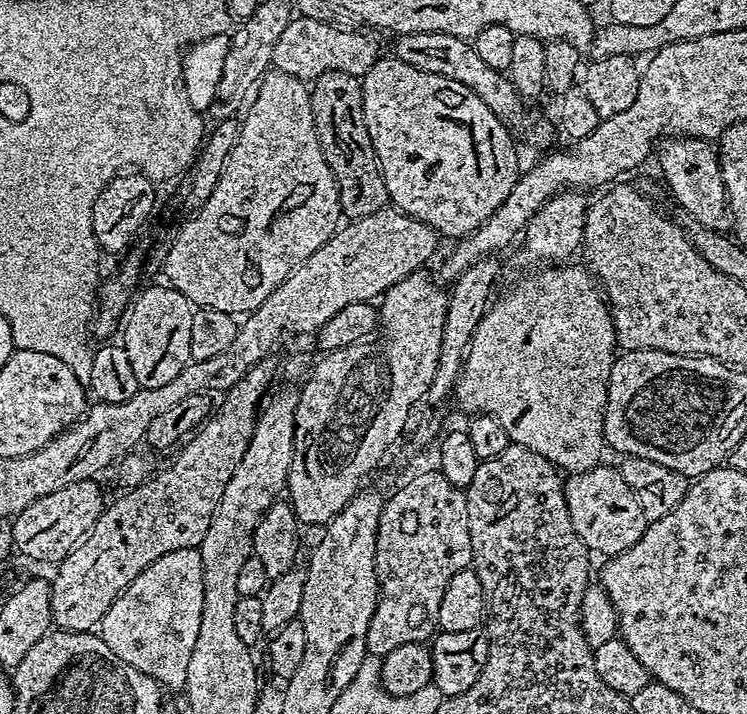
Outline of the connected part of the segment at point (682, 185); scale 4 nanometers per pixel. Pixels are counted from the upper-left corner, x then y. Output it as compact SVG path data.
M693 136L661 139L654 160L660 163L660 172L683 211L693 214L694 218L708 229L723 232L729 229L731 215L725 184L722 182L720 157L717 149L709 141L699 140Z

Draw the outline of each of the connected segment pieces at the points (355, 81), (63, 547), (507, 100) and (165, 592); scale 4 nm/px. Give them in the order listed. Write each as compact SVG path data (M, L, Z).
M330 70L311 81L310 91L318 142L336 179L341 213L348 220L357 220L389 207L386 178L380 169L374 142L370 142L370 130L366 130L361 77L346 74L342 70Z
M96 480L70 482L70 486L62 486L62 490L54 490L54 494L46 494L30 502L30 506L26 506L26 510L19 512L12 520L15 551L40 564L59 565L88 537L104 513L106 499L98 485Z
M405 32L397 35L395 40L395 59L418 70L426 70L426 74L442 74L442 78L454 78L454 82L462 82L462 86L474 90L474 94L478 94L478 98L482 98L482 102L494 110L494 114L508 127L509 132L519 139L521 136L532 148L548 150L553 147L552 139L558 136L557 125L553 121L551 124L538 109L528 109L524 105L527 104L525 97L514 90L512 79L505 73L494 70L494 66L482 62L478 50L474 50L465 37L441 32Z
M197 548L174 550L146 568L113 602L110 610L103 616L98 634L106 642L106 646L114 651L127 665L134 666L140 673L147 674L155 682L167 686L177 692L183 691L186 674L189 673L190 655L194 650L195 639L202 618L202 582L201 554Z

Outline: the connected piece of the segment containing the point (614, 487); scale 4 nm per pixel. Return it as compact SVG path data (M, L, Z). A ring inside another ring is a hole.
M597 466L585 472L573 472L563 481L564 497L570 510L570 522L588 547L589 553L601 552L604 558L625 552L638 538L642 538L646 521L634 490L626 486L619 467Z

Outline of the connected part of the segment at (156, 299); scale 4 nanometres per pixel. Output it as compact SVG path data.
M161 284L146 289L144 293L141 291L133 299L122 324L126 358L130 358L134 378L138 378L142 388L166 386L166 382L182 374L194 356L194 346L190 342L194 305L177 288Z

